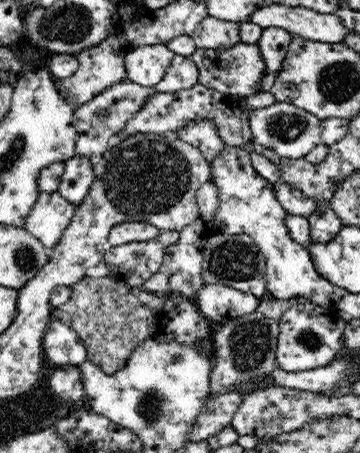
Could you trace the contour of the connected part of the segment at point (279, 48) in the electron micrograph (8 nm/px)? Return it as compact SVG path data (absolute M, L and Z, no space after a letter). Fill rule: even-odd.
M266 28L261 36L256 45L265 63L265 73L278 72L294 34L282 28Z

